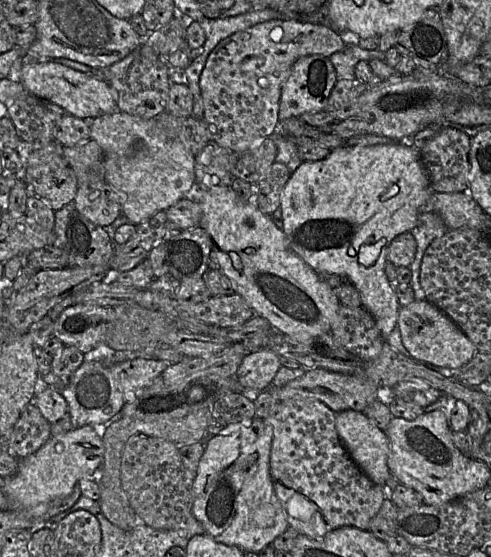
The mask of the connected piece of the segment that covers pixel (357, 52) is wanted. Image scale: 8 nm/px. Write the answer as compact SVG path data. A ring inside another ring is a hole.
M347 44L341 51L332 54L329 60L333 64L338 80L352 80L355 77L355 66L361 61L369 62L372 59L385 59L385 53L379 49L365 50L358 44Z

